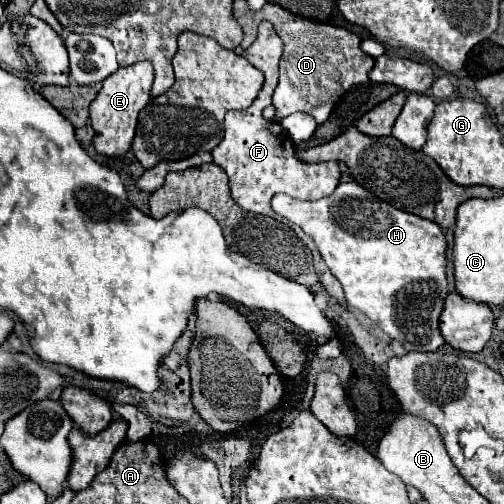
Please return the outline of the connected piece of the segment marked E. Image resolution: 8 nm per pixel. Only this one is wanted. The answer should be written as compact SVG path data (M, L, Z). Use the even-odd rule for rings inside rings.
M148 61L134 63L130 67L120 67L108 79L104 79L102 89L90 103L90 123L94 129L94 149L102 155L124 155L134 139L134 129L140 109L150 101L150 85L154 81L154 69Z

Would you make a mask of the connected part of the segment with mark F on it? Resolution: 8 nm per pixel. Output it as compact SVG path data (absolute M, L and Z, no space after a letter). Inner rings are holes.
M262 21L258 27L258 39L244 49L244 57L258 69L264 69L264 87L258 95L258 99L242 111L228 111L224 119L224 137L212 149L214 163L226 169L230 177L230 189L232 199L250 213L268 215L272 219L278 219L270 207L270 199L276 193L286 193L296 199L320 199L326 195L332 195L336 185L340 183L340 165L336 161L326 163L304 163L296 157L296 149L288 133L280 123L266 121L262 115L262 109L272 103L272 93L278 83L278 61L284 51L284 43L274 31L274 27L268 21Z

